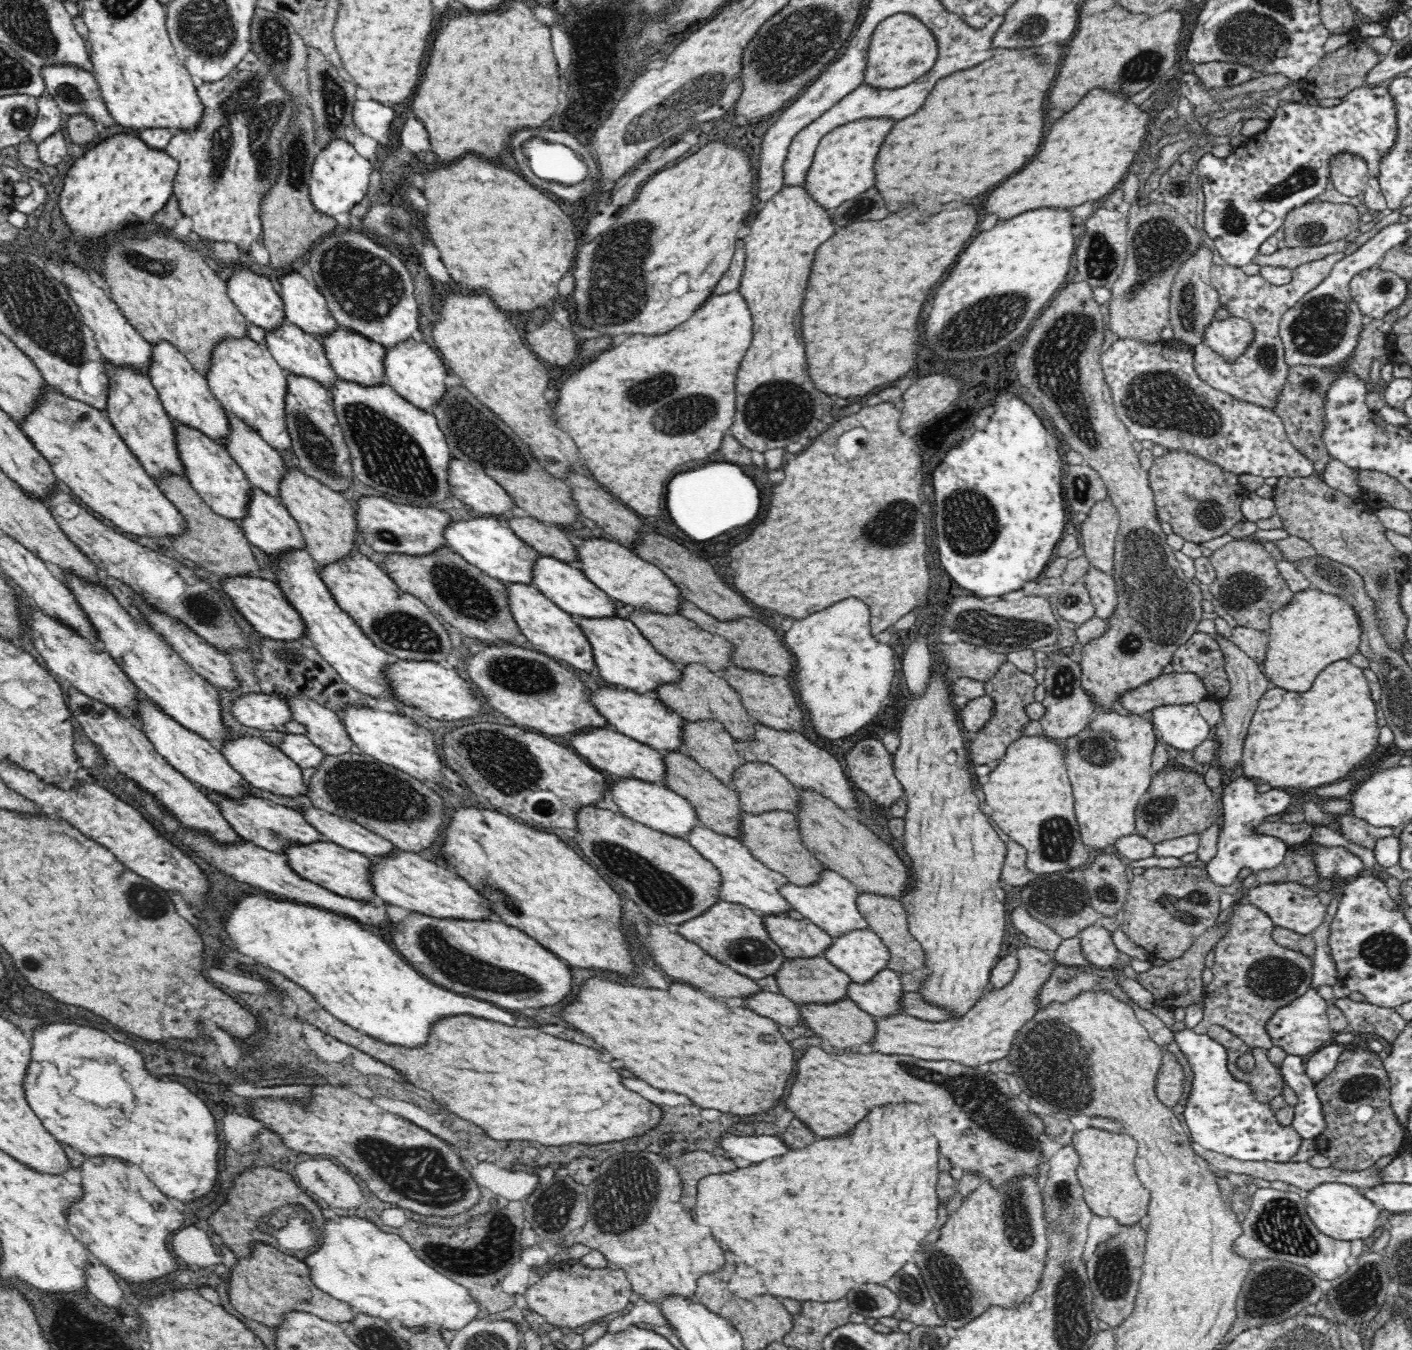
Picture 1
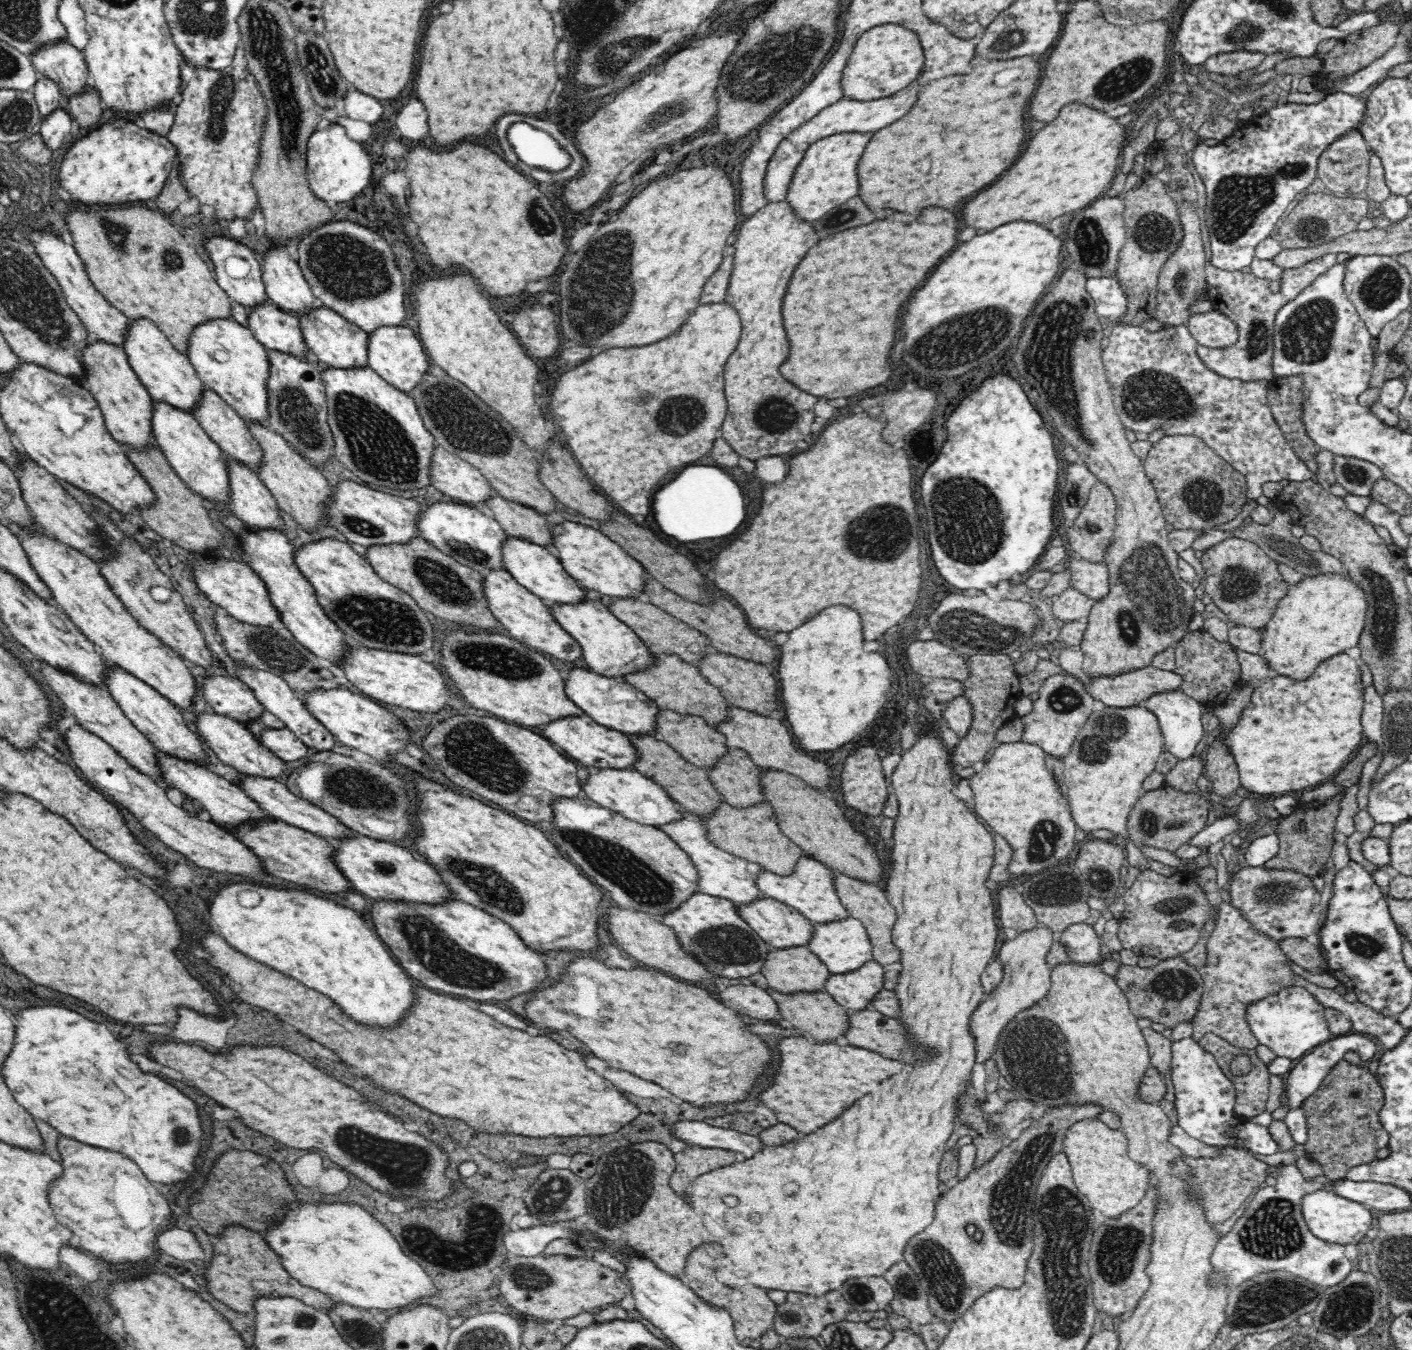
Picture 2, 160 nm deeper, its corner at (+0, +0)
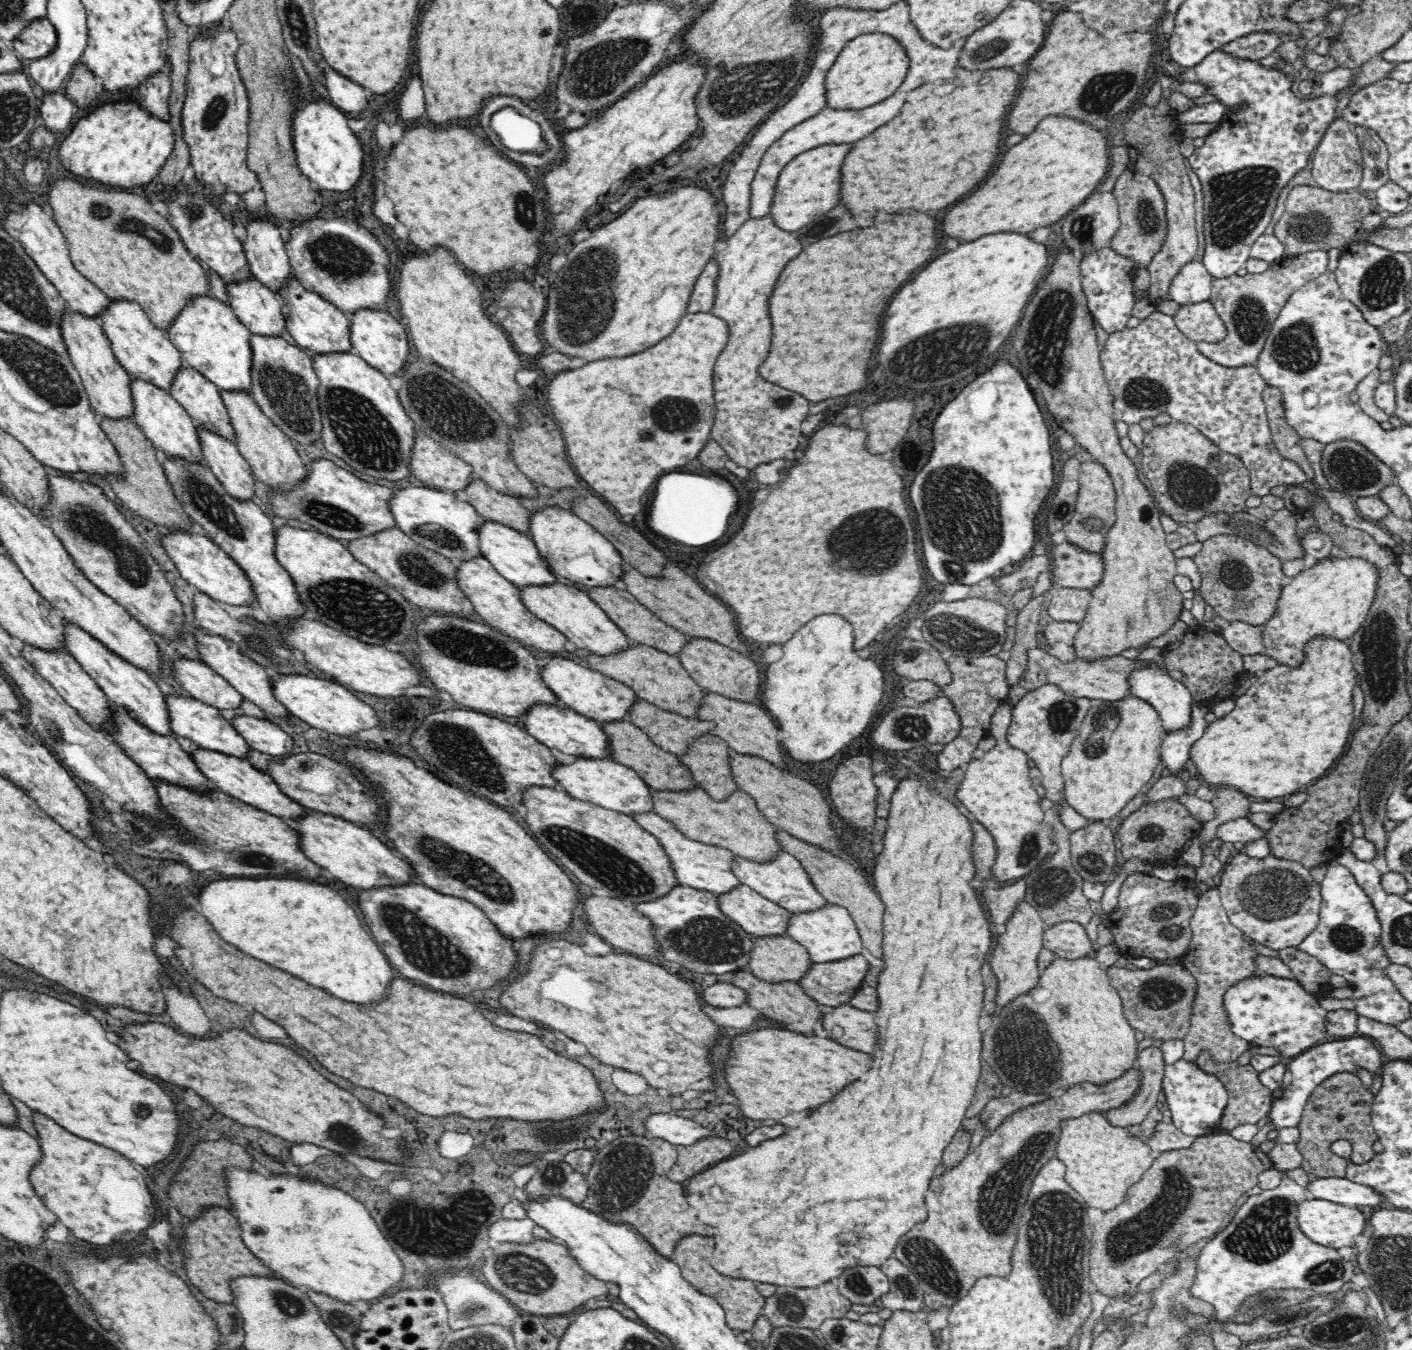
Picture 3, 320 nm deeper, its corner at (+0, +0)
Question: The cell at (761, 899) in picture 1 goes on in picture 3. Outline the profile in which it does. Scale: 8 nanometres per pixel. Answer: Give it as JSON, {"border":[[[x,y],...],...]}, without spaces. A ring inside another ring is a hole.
{"border":[[[634,812],[630,816],[640,827],[652,833],[664,848],[666,855],[670,858],[670,867],[674,871],[674,877],[678,879],[678,884],[715,894],[728,892],[734,886],[741,884],[730,869],[730,864],[735,860],[732,852],[721,847],[714,847],[712,844],[704,844],[699,840],[690,840],[690,837],[682,835],[672,823],[662,819],[654,812]]]}

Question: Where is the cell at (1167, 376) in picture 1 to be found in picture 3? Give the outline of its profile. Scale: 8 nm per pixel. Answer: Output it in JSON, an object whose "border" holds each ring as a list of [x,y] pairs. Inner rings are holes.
{"border":[[[1154,312],[1136,327],[1125,327],[1109,334],[1103,349],[1099,352],[1100,364],[1113,396],[1113,417],[1128,425],[1136,424],[1146,416],[1156,416],[1160,412],[1169,414],[1174,421],[1187,422],[1195,426],[1224,452],[1242,459],[1251,476],[1251,492],[1266,496],[1275,486],[1301,484],[1307,480],[1304,471],[1296,463],[1282,459],[1270,436],[1266,405],[1262,392],[1267,388],[1255,366],[1222,367],[1198,349],[1197,343],[1178,330],[1173,316]]]}

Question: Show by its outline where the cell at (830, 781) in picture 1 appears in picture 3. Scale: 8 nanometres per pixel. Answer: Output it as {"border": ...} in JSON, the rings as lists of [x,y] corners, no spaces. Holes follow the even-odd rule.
{"border":[[[704,689],[702,702],[700,702],[697,710],[698,717],[701,720],[709,721],[715,725],[709,734],[724,740],[730,749],[740,754],[758,756],[769,760],[782,769],[788,768],[788,764],[784,762],[781,742],[778,742],[778,728],[764,708]]]}

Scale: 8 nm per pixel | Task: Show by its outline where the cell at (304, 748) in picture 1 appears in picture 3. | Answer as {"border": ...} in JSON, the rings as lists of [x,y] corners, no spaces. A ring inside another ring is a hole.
{"border":[[[236,715],[229,722],[240,733],[248,747],[264,752],[264,754],[285,756],[290,754],[294,746],[292,736],[268,718]]]}

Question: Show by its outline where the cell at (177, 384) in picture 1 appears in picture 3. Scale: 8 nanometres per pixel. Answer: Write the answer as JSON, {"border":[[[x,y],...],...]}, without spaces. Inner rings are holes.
{"border":[[[110,299],[110,305],[103,309],[96,319],[100,321],[102,331],[106,333],[110,350],[119,365],[134,379],[142,379],[168,390],[177,371],[184,364],[182,355],[174,348],[166,332],[156,328],[146,312],[135,301]]]}

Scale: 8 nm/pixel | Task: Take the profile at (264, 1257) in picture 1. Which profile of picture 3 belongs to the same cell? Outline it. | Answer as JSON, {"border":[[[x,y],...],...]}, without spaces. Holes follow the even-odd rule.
{"border":[[[209,1207],[202,1215],[194,1220],[185,1219],[184,1234],[180,1240],[180,1248],[184,1259],[184,1271],[188,1275],[187,1282],[192,1283],[210,1300],[219,1303],[234,1302],[230,1291],[230,1280],[236,1276],[274,1276],[254,1253],[244,1245],[240,1237],[238,1219],[228,1209]]]}

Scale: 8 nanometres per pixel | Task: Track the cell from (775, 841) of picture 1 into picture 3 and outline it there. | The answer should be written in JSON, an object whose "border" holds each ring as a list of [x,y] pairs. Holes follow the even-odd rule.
{"border":[[[698,787],[690,791],[658,791],[651,789],[652,812],[672,823],[682,835],[690,840],[721,847],[735,856],[756,862],[770,861],[782,851],[776,837],[775,826],[758,811],[756,801],[742,790],[732,792],[726,800],[714,800]]]}

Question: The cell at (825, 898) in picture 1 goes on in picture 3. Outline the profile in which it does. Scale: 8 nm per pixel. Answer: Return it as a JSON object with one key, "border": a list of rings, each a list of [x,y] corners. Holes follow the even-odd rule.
{"border":[[[779,851],[770,861],[756,862],[735,856],[730,869],[741,884],[745,884],[760,896],[784,907],[790,912],[808,912],[824,906],[827,900],[814,889],[808,873],[802,868],[800,861],[784,851]]]}

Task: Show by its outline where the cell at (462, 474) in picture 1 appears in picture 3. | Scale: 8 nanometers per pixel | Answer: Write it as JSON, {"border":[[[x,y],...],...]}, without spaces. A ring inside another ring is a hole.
{"border":[[[416,426],[408,469],[410,476],[415,476],[426,487],[454,493],[464,490],[473,480],[472,467],[466,461],[446,450]]]}

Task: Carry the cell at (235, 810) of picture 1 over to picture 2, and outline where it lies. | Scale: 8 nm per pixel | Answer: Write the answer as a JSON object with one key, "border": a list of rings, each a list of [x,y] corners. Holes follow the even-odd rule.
{"border":[[[154,750],[156,755],[156,763],[160,767],[163,774],[161,783],[165,788],[176,788],[180,790],[186,797],[190,797],[206,810],[210,816],[210,820],[216,824],[223,824],[227,828],[238,826],[242,822],[250,822],[250,820],[260,820],[260,818],[271,818],[268,812],[263,811],[258,803],[250,799],[238,785],[229,783],[214,772],[206,769],[205,766],[191,762],[191,760],[183,760],[177,758],[173,754],[167,754],[163,750]]]}

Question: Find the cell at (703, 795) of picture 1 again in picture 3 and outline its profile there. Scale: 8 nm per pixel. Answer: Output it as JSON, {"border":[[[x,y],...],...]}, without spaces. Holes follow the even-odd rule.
{"border":[[[626,719],[613,721],[612,723],[599,723],[599,726],[608,738],[610,759],[634,769],[638,777],[642,778],[650,789],[690,791],[696,787],[691,772],[680,763],[680,759],[654,745],[649,736],[642,732],[638,726],[631,724]]]}

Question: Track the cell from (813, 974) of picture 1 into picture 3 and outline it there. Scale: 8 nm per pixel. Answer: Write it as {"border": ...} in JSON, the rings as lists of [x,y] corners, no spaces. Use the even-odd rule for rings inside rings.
{"border":[[[788,935],[753,936],[748,967],[754,976],[768,982],[800,980],[812,964],[808,951]]]}

